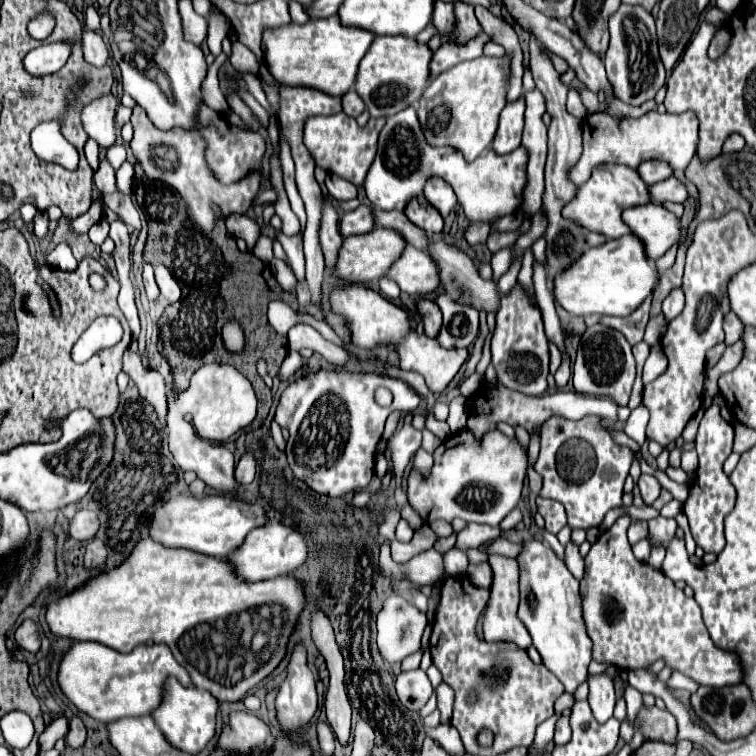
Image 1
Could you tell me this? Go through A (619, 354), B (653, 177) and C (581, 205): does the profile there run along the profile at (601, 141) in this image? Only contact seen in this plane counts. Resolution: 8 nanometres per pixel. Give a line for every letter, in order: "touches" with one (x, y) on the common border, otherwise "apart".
A: apart
B: touches (660, 159)
C: touches (607, 164)

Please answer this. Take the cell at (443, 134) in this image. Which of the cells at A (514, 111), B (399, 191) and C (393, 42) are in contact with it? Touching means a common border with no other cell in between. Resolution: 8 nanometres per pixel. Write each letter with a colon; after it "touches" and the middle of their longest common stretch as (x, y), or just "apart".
A: touches (497, 124)
B: touches (446, 145)
C: touches (422, 92)

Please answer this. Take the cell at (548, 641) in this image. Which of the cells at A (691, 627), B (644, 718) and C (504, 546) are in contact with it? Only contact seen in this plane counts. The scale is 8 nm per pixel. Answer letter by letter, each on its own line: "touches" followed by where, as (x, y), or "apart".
A: touches (584, 620)
B: apart
C: touches (521, 551)

